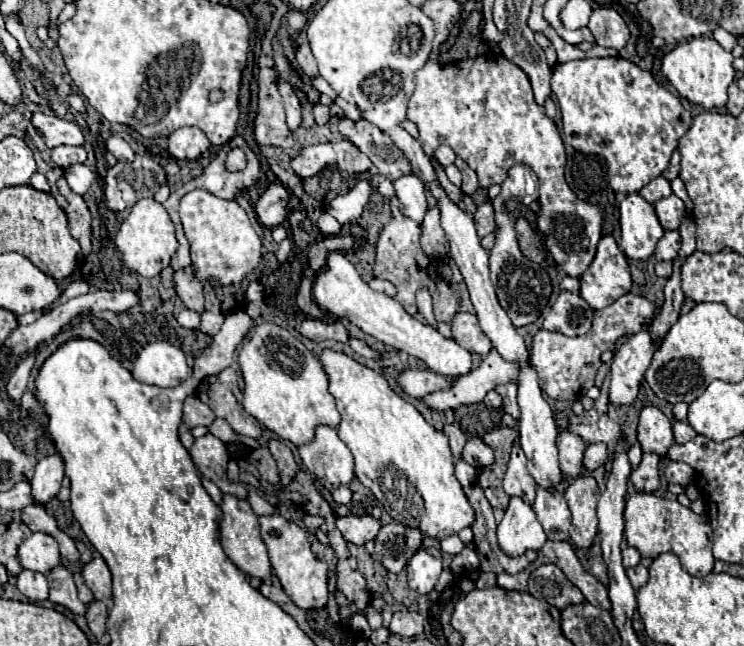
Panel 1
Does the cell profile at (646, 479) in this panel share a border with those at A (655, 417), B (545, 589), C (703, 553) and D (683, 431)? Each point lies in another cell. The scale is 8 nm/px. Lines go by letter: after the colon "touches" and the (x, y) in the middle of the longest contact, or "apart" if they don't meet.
A: touches (654, 453)
B: apart
C: touches (648, 492)
D: apart

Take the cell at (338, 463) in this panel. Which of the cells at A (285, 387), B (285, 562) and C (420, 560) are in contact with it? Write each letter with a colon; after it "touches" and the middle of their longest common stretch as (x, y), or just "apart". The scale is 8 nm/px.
A: touches (315, 431)
B: apart
C: apart

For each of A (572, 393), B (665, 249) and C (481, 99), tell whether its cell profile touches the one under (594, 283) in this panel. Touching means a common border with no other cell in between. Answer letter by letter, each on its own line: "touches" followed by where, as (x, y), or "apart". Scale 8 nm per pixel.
A: touches (612, 302)
B: apart
C: touches (593, 258)

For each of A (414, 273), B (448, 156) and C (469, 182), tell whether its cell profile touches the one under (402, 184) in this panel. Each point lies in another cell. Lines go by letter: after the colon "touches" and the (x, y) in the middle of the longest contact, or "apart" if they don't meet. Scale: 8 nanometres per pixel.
A: touches (403, 213)
B: apart
C: apart

